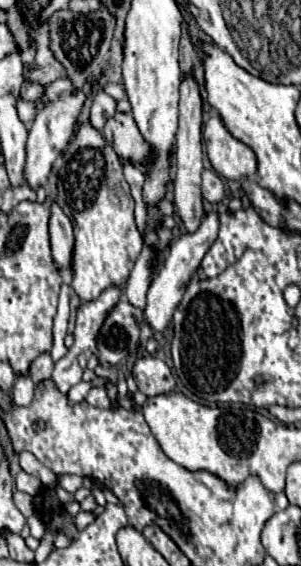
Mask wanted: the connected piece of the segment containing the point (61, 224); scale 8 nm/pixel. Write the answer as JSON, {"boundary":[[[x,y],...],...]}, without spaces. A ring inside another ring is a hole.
{"boundary":[[[53,201],[51,203],[51,217],[49,217],[49,235],[51,235],[51,249],[53,259],[67,267],[71,265],[71,247],[73,247],[73,227],[61,207]]]}

